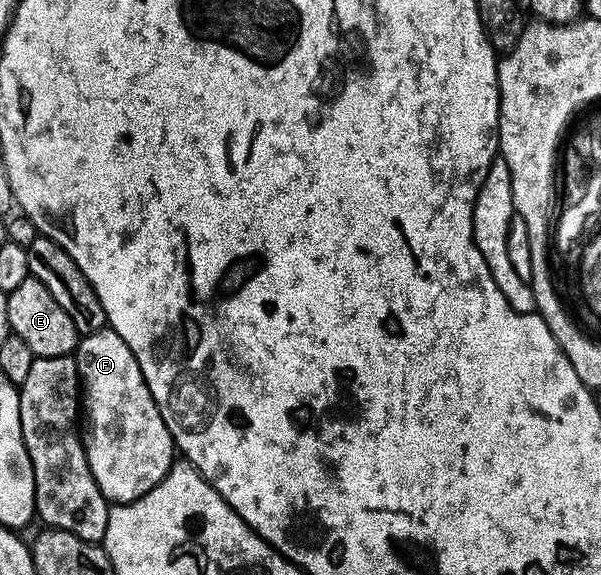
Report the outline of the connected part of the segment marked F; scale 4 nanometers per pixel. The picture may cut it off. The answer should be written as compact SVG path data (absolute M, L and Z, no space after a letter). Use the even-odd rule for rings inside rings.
M114 329L85 334L72 356L78 364L80 405L90 412L90 437L88 433L84 444L92 479L96 479L96 487L107 501L127 505L166 478L176 460L174 440L152 399L152 391L148 391L136 355L128 351L128 343Z

